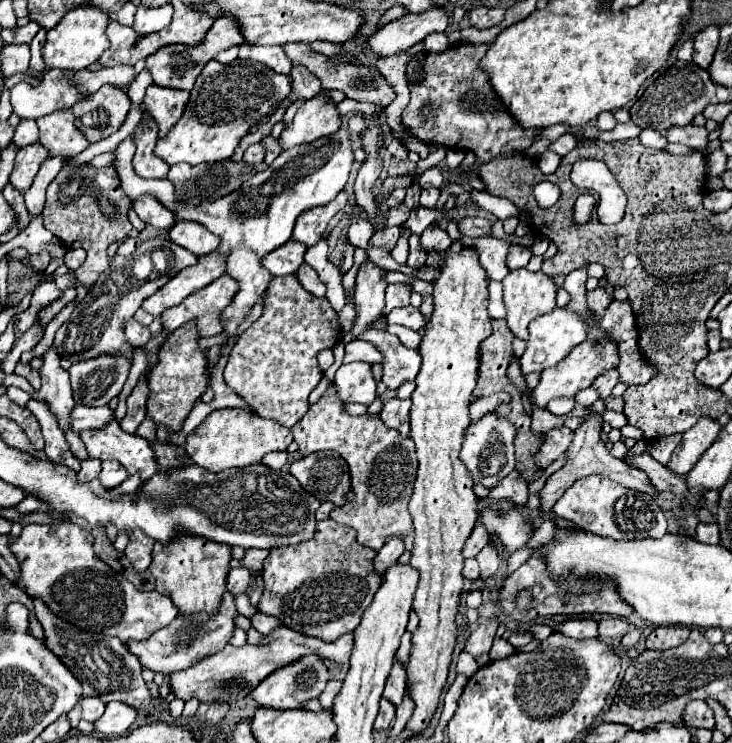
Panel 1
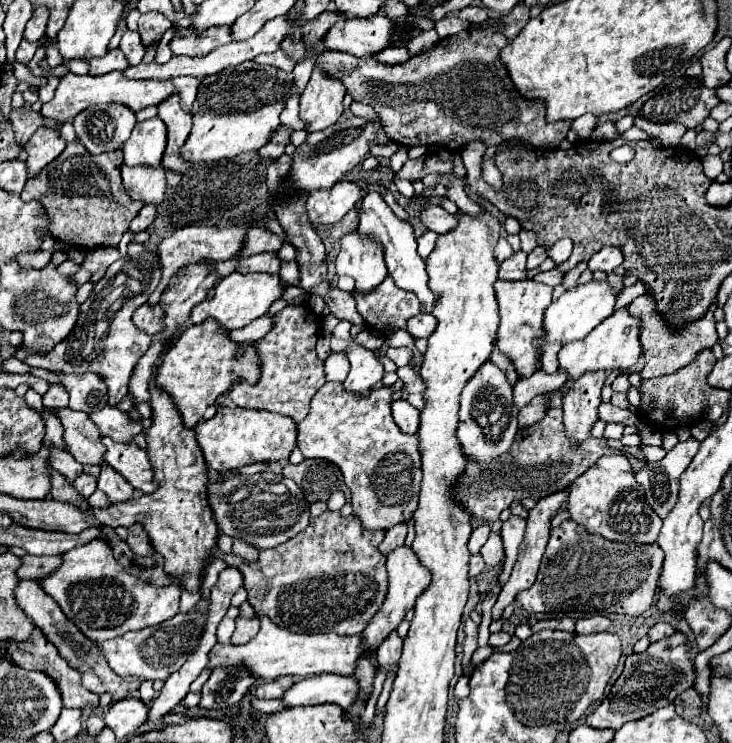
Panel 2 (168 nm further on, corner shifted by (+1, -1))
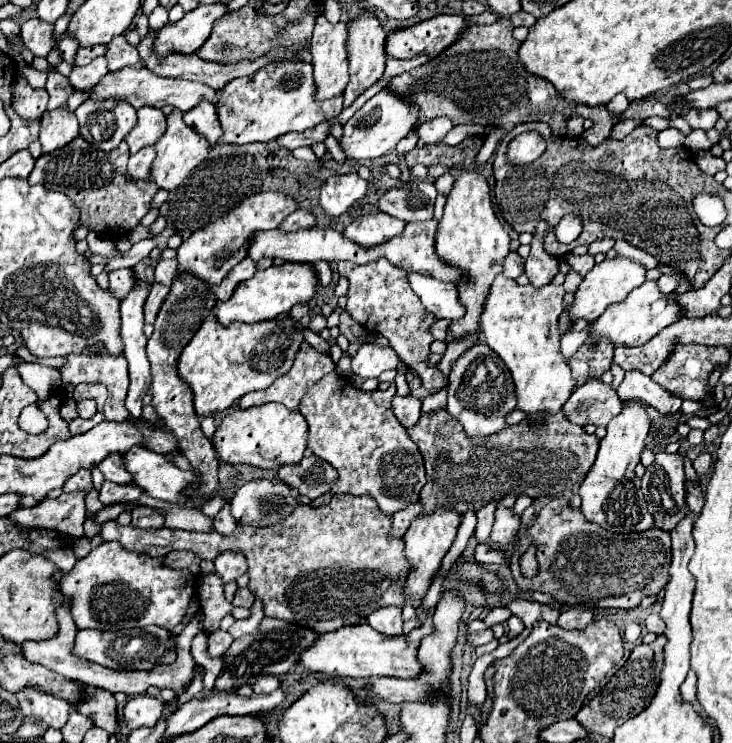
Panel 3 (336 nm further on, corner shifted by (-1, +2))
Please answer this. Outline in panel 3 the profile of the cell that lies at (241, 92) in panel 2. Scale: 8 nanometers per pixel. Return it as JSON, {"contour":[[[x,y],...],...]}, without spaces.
{"contour":[[[302,61],[268,63],[252,75],[230,81],[220,93],[218,117],[224,135],[218,143],[268,143],[288,131],[304,131],[336,117],[342,111],[342,95],[328,101],[318,101],[312,65]]]}

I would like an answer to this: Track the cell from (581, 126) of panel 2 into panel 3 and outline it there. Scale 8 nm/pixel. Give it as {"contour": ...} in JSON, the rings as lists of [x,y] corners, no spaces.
{"contour":[[[619,93],[607,104],[607,109],[612,113],[622,113],[627,109],[629,103],[625,94]]]}

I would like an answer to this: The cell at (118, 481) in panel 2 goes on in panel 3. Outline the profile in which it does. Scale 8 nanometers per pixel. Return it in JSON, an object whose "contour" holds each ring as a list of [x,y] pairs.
{"contour":[[[104,481],[98,493],[104,505],[114,505],[114,503],[136,503],[138,497],[142,495],[142,489],[138,485],[116,485],[112,481]]]}

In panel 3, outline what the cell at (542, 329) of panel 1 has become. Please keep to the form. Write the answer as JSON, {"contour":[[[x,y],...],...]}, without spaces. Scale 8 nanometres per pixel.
{"contour":[[[614,257],[614,259],[604,259],[602,263],[596,263],[588,275],[584,277],[582,285],[576,291],[576,299],[574,305],[568,307],[568,313],[572,319],[588,319],[588,321],[596,321],[604,309],[612,303],[622,301],[624,297],[628,297],[628,293],[636,287],[640,287],[646,281],[646,267],[640,263],[634,263],[626,257]]]}

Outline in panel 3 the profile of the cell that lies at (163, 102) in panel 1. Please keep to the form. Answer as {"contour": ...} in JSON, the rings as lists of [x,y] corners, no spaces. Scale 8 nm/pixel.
{"contour":[[[176,109],[172,111],[172,115],[168,117],[168,127],[164,137],[160,137],[160,141],[156,143],[156,159],[152,163],[150,169],[150,181],[154,181],[158,185],[158,189],[166,189],[166,191],[174,191],[182,185],[182,181],[186,179],[186,175],[208,157],[208,143],[194,131],[188,129],[188,125],[184,125],[182,121],[182,113],[176,113]]]}

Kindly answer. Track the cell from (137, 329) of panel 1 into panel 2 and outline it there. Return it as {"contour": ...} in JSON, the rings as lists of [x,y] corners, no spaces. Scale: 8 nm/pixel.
{"contour":[[[144,304],[134,312],[132,320],[134,320],[138,330],[146,332],[148,336],[152,336],[152,334],[160,332],[160,328],[162,328],[162,308],[160,306],[150,308],[148,304]]]}

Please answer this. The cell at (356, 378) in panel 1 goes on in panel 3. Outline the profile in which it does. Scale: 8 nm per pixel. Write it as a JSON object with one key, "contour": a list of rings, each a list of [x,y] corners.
{"contour":[[[364,343],[352,357],[352,371],[364,379],[378,377],[388,369],[396,369],[400,357],[392,347],[382,347],[376,343]]]}

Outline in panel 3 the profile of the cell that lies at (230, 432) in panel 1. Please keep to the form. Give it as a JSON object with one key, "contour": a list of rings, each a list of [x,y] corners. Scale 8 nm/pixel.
{"contour":[[[266,403],[252,409],[230,411],[214,433],[214,447],[224,463],[248,463],[262,469],[296,465],[304,457],[308,441],[308,425],[300,411],[290,411],[280,403]]]}

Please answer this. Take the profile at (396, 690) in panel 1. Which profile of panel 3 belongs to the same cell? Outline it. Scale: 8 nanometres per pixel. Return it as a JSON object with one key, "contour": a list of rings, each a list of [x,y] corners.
{"contour":[[[380,607],[368,615],[368,625],[384,635],[402,633],[402,609],[400,607]]]}

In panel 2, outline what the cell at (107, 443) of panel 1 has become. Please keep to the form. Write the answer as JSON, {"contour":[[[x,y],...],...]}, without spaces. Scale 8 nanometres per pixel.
{"contour":[[[110,438],[100,440],[106,446],[104,460],[118,470],[136,490],[144,494],[152,494],[156,486],[152,484],[152,466],[142,448],[138,448],[134,442],[114,442]]]}

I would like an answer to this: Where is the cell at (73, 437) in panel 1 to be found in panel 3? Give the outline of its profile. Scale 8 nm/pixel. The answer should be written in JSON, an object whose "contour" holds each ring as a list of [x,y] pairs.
{"contour":[[[92,489],[92,493],[88,493],[88,497],[86,497],[86,513],[88,513],[88,517],[90,515],[96,515],[104,505],[100,505],[100,499],[96,497],[96,489]]]}

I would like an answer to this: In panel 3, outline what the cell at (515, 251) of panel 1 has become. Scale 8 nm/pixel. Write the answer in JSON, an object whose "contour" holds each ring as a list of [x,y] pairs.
{"contour":[[[508,253],[508,257],[504,259],[504,271],[502,271],[508,279],[516,279],[520,273],[524,273],[524,259],[518,253]]]}

